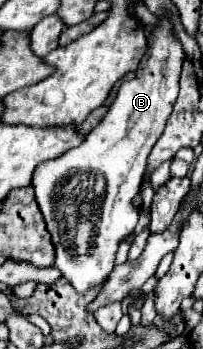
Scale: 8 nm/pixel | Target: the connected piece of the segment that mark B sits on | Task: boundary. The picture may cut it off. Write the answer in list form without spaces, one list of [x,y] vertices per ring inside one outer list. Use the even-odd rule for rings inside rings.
[[[161,18],[161,24],[155,26],[153,36],[149,38],[147,52],[137,68],[135,80],[121,84],[115,102],[109,106],[109,112],[93,128],[93,132],[77,148],[71,148],[59,158],[47,160],[35,168],[31,186],[35,188],[35,199],[46,226],[47,222],[57,222],[57,218],[53,216],[57,214],[56,203],[59,201],[60,188],[73,174],[81,174],[77,166],[91,166],[91,172],[97,172],[97,176],[105,176],[106,190],[102,199],[100,197],[101,214],[97,218],[97,236],[95,236],[95,244],[89,248],[89,254],[75,258],[69,236],[61,232],[50,234],[55,246],[54,266],[79,292],[91,290],[109,278],[115,266],[115,254],[119,242],[125,236],[129,236],[137,226],[139,212],[133,206],[133,198],[139,192],[143,180],[141,177],[147,165],[147,156],[155,146],[155,142],[159,140],[179,94],[179,74],[185,54],[181,42],[175,38],[171,28],[173,28],[171,22],[167,18]],[[61,238],[69,244],[61,244]]]

